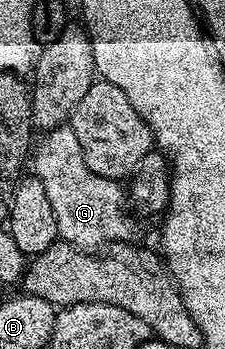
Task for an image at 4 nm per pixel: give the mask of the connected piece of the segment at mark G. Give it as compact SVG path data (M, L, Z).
M71 125L43 132L35 144L30 167L31 163L33 169L36 170L33 171L34 177L42 181L42 186L46 188L46 198L54 208L54 217L58 221L58 233L63 242L69 243L71 247L77 247L79 251L96 253L101 249L108 249L113 245L120 245L131 240L128 238L135 233L136 223L128 216L125 188L117 180L98 177L98 173L94 173L90 165L86 165L86 157L82 157L82 145L78 145L78 137L74 137L74 129Z

